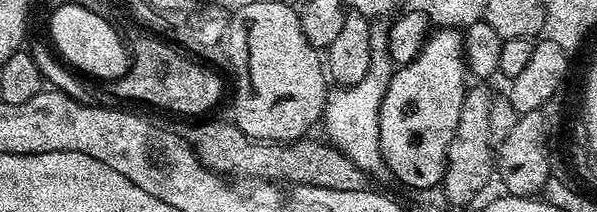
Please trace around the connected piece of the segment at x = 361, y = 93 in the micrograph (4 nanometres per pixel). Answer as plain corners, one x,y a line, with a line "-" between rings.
380,29
371,30
370,44
372,45
372,57
370,68
355,87
343,87
329,92
324,112
324,127
330,134
329,142
339,151
346,154
360,169
364,169
367,176
383,174
384,164
382,150
380,149
380,105
384,101
384,93
390,84
390,76
394,74
396,67
390,61
390,54
386,48
386,31

